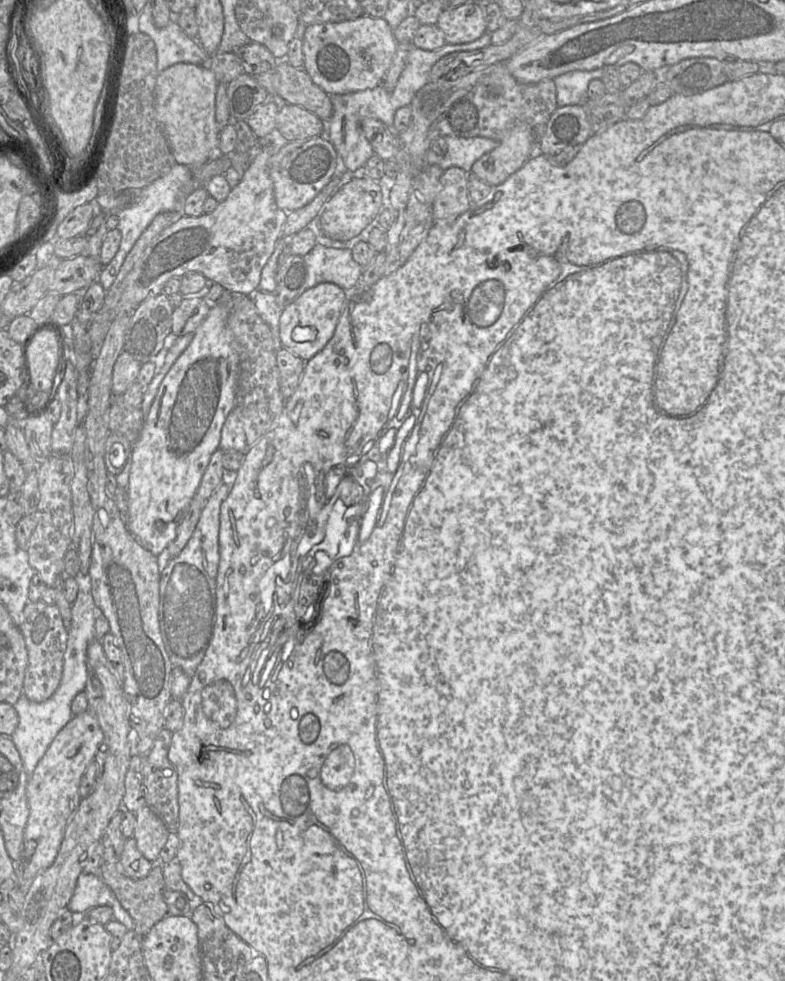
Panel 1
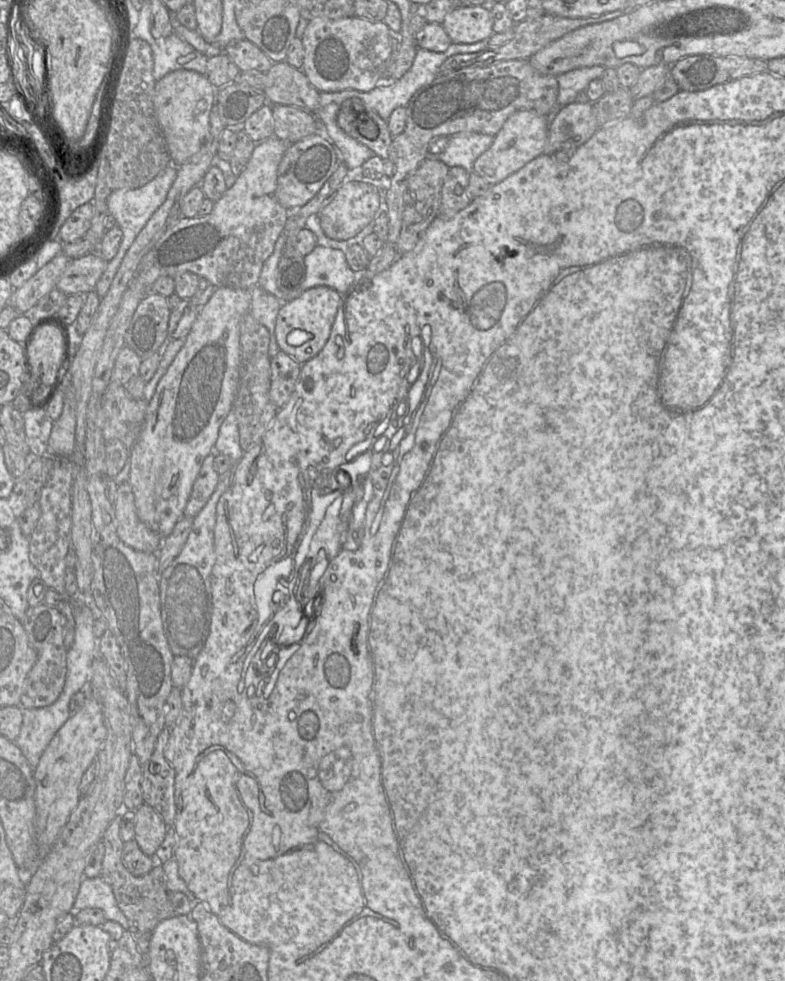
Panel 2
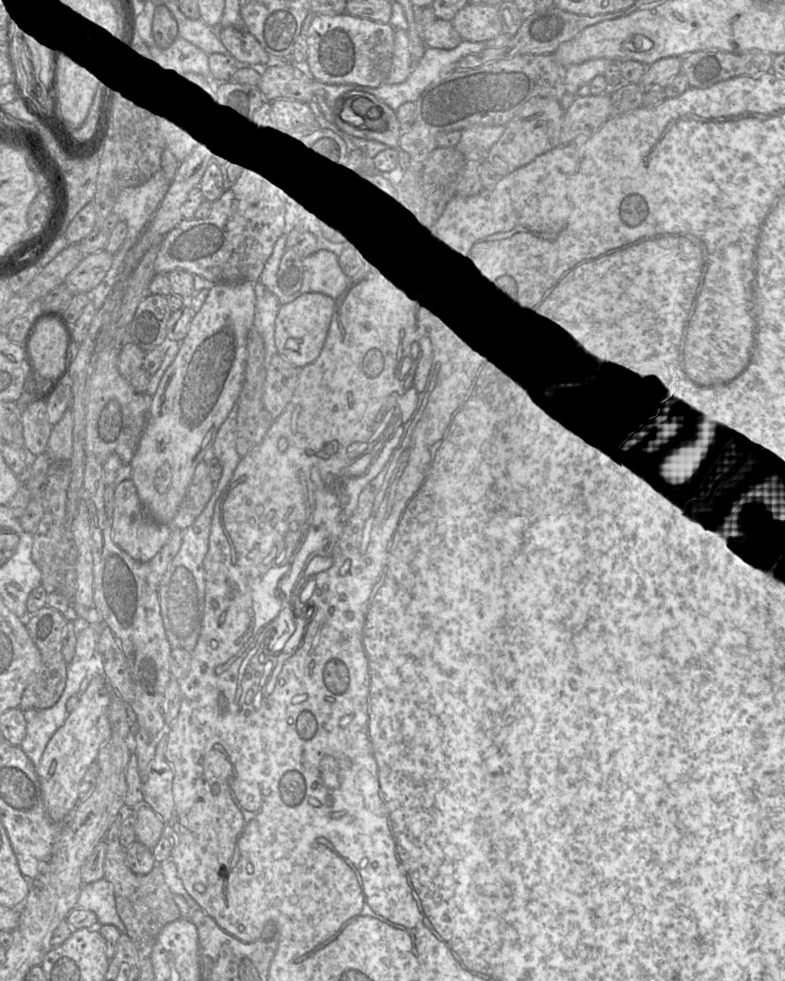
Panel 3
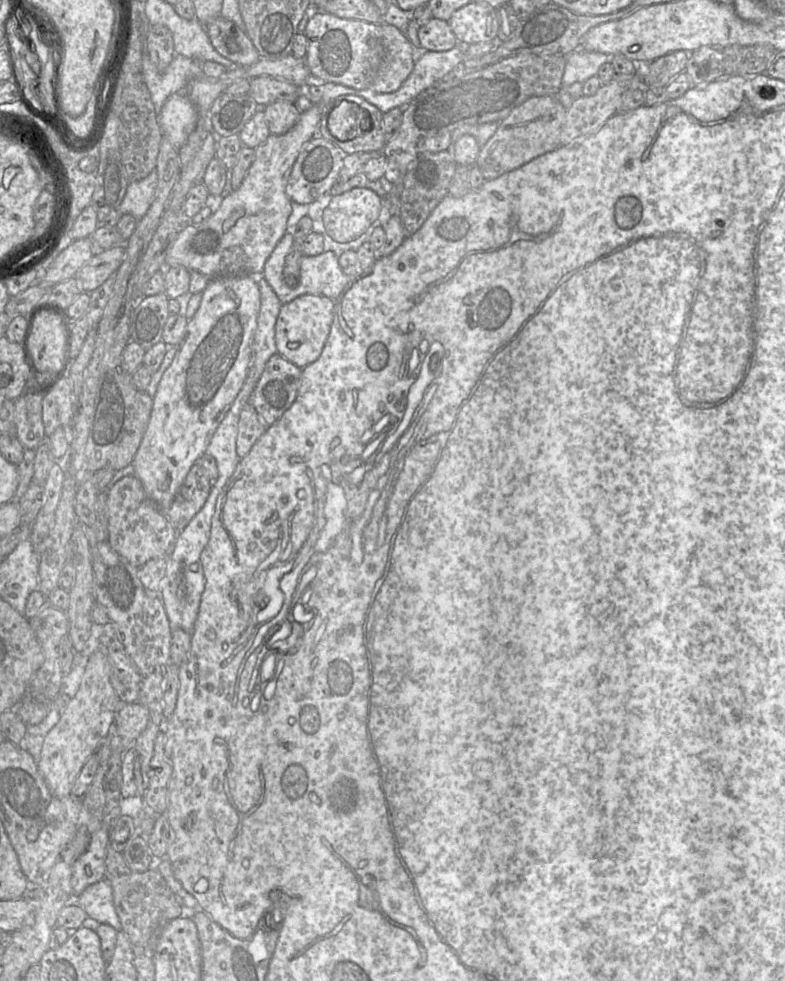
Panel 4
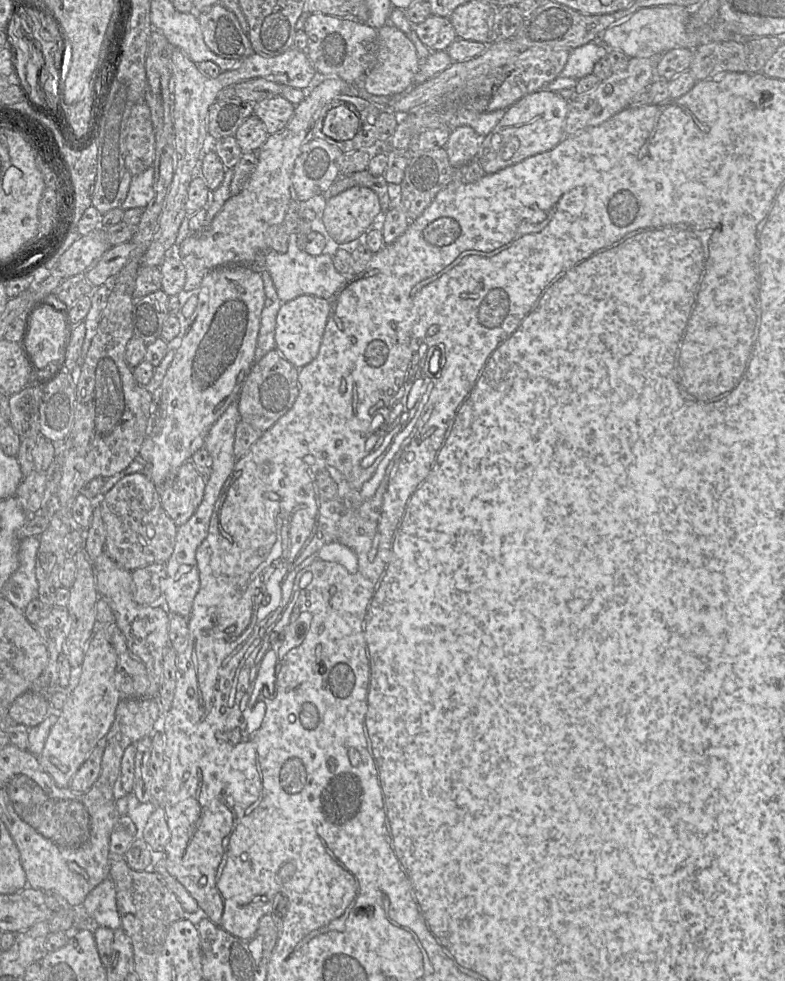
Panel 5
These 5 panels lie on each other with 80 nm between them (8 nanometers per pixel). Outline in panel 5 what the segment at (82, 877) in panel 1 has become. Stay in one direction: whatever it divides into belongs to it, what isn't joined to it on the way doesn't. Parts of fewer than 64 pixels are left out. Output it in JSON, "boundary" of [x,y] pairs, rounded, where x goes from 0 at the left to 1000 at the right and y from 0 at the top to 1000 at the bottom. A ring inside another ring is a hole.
{"boundary":[[[141,895],[134,896],[110,913],[103,929],[120,943],[143,949],[154,945],[154,937],[148,922],[148,904]]]}

